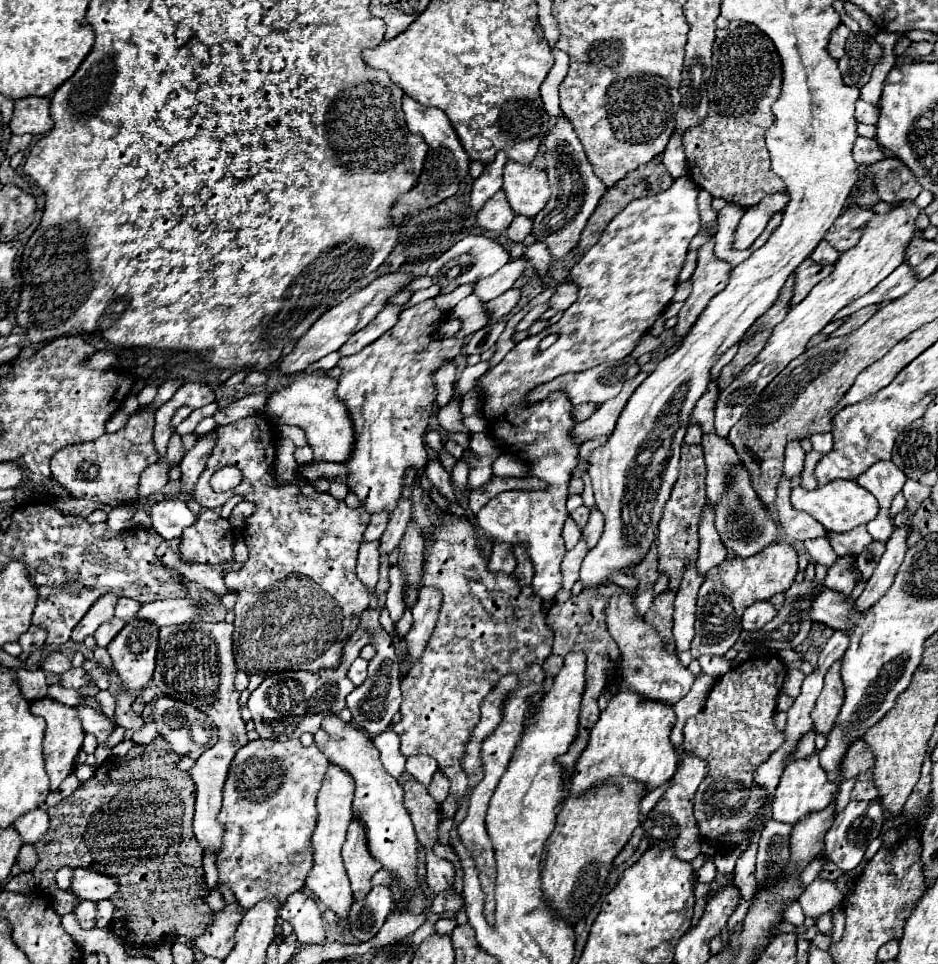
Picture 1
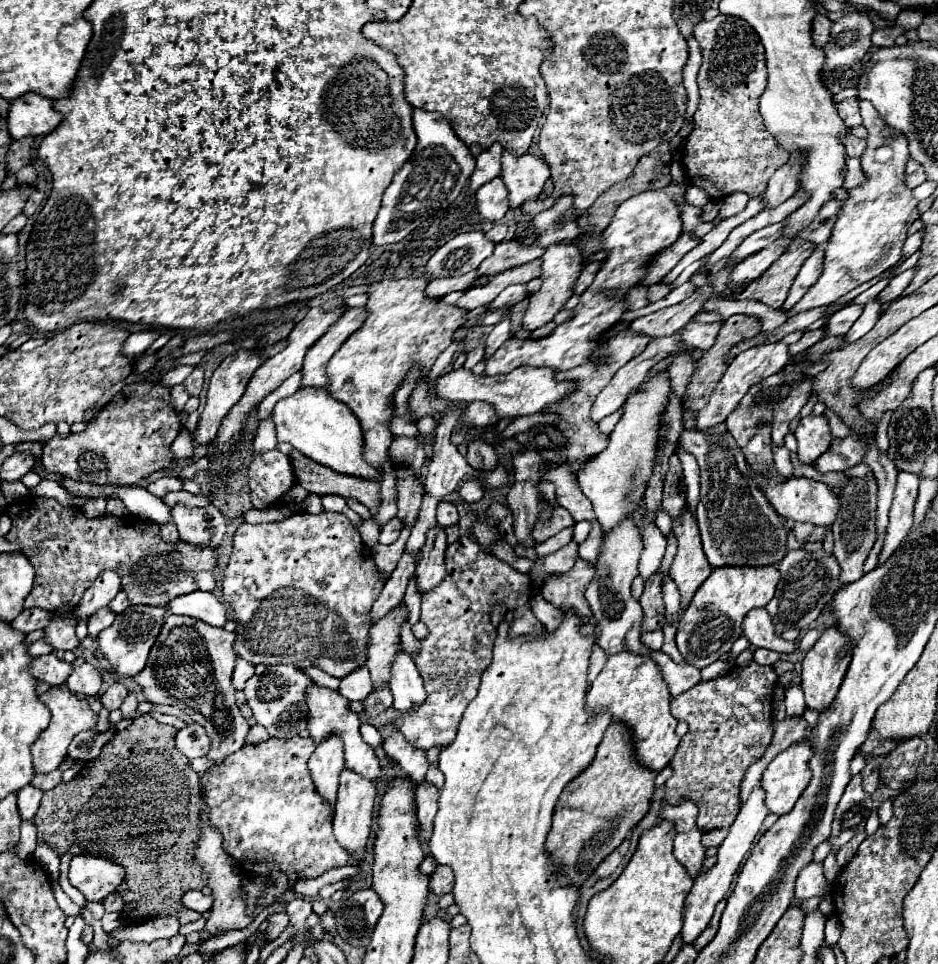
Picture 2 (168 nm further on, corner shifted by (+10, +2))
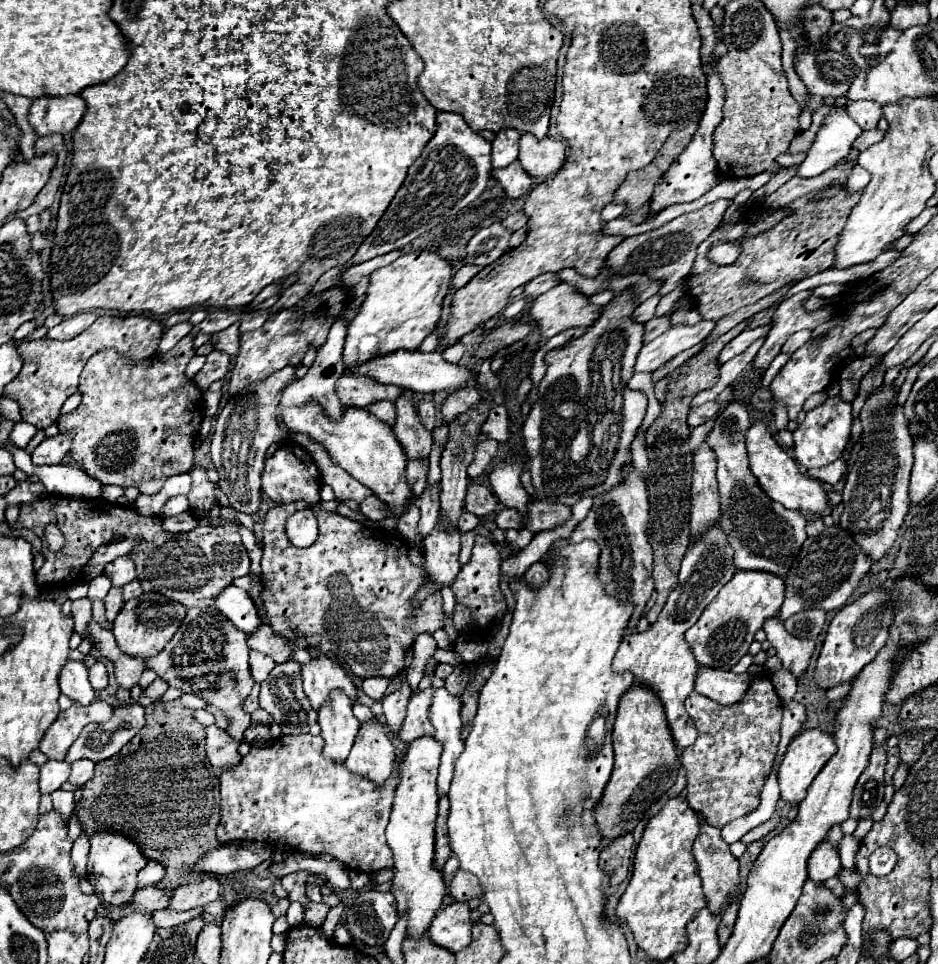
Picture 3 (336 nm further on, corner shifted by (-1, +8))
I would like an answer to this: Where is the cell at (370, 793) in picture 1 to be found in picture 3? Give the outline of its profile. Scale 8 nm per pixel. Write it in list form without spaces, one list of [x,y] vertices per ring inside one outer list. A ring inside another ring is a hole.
[[[314,657],[310,663],[302,665],[304,693],[308,695],[314,709],[320,709],[334,687],[340,687],[352,701],[356,701],[356,687],[352,677],[346,673],[340,661],[330,657]]]

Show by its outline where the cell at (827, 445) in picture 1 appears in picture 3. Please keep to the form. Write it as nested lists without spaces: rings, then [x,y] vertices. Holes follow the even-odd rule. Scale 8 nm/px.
[[[838,395],[828,397],[822,405],[810,409],[806,413],[804,421],[798,423],[796,431],[792,433],[796,461],[802,467],[812,469],[812,467],[822,467],[822,465],[828,465],[828,463],[840,459],[842,451],[846,449],[848,439],[850,439],[852,421],[854,421],[854,417],[852,417],[852,405],[848,401],[844,401],[842,397],[838,397]]]

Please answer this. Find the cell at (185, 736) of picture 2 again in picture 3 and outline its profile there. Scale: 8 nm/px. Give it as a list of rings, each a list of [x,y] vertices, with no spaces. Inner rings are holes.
[[[210,725],[206,735],[206,755],[212,763],[212,767],[224,771],[224,769],[232,769],[240,763],[242,755],[238,753],[240,741],[232,739],[232,735],[228,735],[228,731],[218,729],[216,725]]]

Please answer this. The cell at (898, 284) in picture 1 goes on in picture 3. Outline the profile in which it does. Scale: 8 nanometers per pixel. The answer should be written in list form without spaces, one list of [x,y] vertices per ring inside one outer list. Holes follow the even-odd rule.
[[[764,325],[764,327],[756,327],[756,329],[748,329],[748,331],[742,331],[738,337],[734,337],[722,351],[720,351],[720,357],[718,357],[718,361],[720,361],[720,365],[724,365],[726,361],[730,361],[732,357],[736,357],[736,355],[740,355],[750,343],[754,343],[756,339],[760,339],[760,337],[764,337],[764,335],[768,335],[770,333],[770,329],[772,329],[772,325]]]

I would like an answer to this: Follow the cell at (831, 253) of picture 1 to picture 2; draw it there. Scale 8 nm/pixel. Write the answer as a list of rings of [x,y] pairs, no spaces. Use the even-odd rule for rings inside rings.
[[[815,247],[813,249],[813,253],[803,263],[803,267],[801,267],[801,271],[799,271],[793,287],[791,287],[791,293],[787,297],[787,303],[781,309],[785,309],[785,307],[791,309],[799,301],[799,295],[803,295],[817,281],[817,277],[821,275],[821,269],[823,269],[823,255],[825,255],[823,247]]]

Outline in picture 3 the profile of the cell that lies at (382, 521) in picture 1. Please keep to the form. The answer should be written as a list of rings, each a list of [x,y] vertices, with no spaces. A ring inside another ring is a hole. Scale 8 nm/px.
[[[408,461],[406,475],[408,475],[408,483],[412,485],[414,497],[418,499],[418,497],[420,497],[420,493],[426,489],[426,479],[428,479],[428,465],[424,465],[424,461]]]

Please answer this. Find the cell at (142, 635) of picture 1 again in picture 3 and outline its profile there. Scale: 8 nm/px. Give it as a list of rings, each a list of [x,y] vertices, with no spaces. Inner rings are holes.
[[[142,593],[140,597],[126,601],[124,607],[120,609],[118,617],[114,619],[114,637],[124,653],[130,653],[132,657],[150,659],[166,647],[166,643],[174,637],[174,633],[182,625],[184,617],[186,617],[184,605],[170,601],[160,593]]]

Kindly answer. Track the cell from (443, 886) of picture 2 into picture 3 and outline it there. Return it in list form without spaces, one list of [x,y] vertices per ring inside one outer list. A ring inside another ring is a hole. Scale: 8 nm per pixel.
[[[458,869],[450,883],[450,895],[456,901],[470,901],[474,897],[480,897],[480,893],[484,893],[484,889],[480,889],[478,879],[472,873]]]

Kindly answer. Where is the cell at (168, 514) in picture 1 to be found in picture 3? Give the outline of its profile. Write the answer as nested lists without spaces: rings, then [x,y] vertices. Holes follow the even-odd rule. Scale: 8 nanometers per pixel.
[[[8,443],[10,453],[14,455],[14,463],[18,469],[22,469],[28,477],[40,479],[48,493],[64,495],[64,497],[76,497],[76,499],[98,499],[102,497],[102,483],[94,477],[86,475],[82,469],[74,465],[44,465],[36,467],[30,461],[30,453],[16,449],[12,443]]]

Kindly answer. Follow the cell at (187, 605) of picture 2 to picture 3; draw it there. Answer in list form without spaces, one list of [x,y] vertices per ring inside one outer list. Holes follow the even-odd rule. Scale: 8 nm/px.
[[[234,585],[226,587],[214,599],[214,605],[246,635],[252,635],[262,625],[256,603],[252,601],[248,591],[244,591],[244,589],[238,589]]]

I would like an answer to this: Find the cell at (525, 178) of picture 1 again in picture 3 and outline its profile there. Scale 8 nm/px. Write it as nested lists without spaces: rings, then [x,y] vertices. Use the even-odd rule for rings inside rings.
[[[524,133],[520,139],[520,163],[526,169],[528,175],[536,177],[536,179],[546,179],[548,175],[556,175],[566,161],[566,143],[562,139],[554,139],[554,137],[544,137],[544,139],[536,139],[532,133]]]

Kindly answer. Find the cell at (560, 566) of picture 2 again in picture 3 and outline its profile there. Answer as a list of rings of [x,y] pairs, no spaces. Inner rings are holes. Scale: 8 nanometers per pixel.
[[[540,561],[540,563],[534,563],[528,571],[526,571],[526,575],[524,575],[528,581],[532,581],[534,585],[540,585],[542,581],[546,581],[546,577],[548,577],[548,569],[544,567],[544,563]]]

